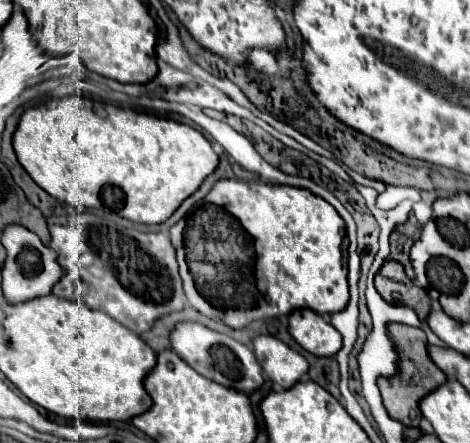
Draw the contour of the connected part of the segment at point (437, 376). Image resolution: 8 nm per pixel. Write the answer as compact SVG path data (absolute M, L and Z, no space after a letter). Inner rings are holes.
M391 324L389 330L393 332L393 338L397 342L397 352L399 352L399 368L401 372L393 378L379 378L379 390L383 396L383 404L389 412L389 416L397 422L401 422L403 426L419 426L421 422L421 410L419 410L419 402L421 398L425 398L429 392L433 392L435 388L439 388L441 384L445 384L447 376L435 366L435 362L429 358L429 350L427 350L427 336L421 328L411 328L411 326L403 326L403 324Z

